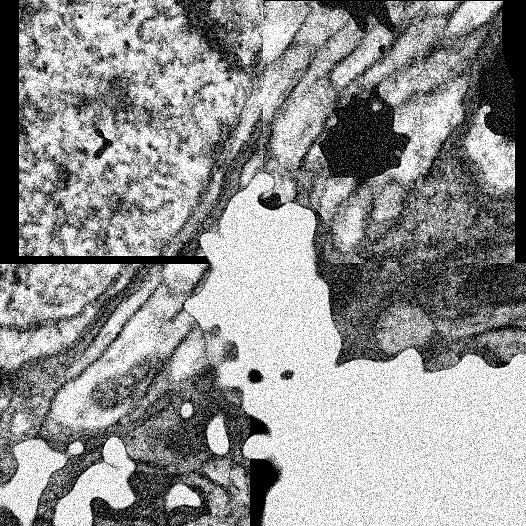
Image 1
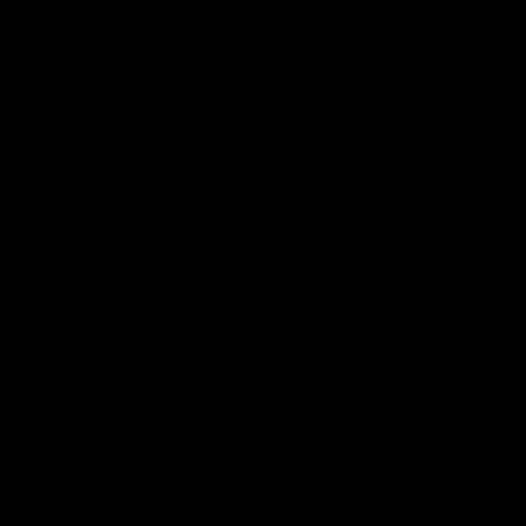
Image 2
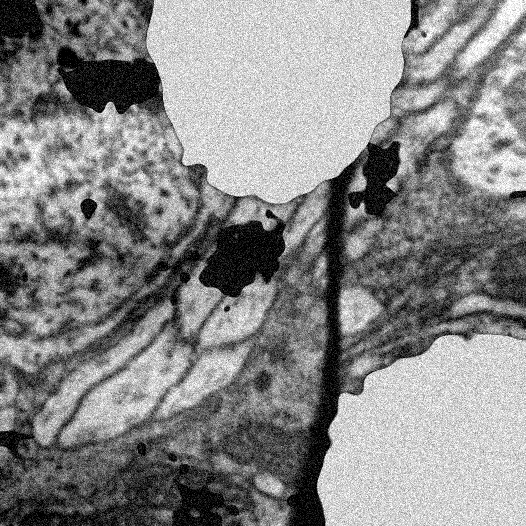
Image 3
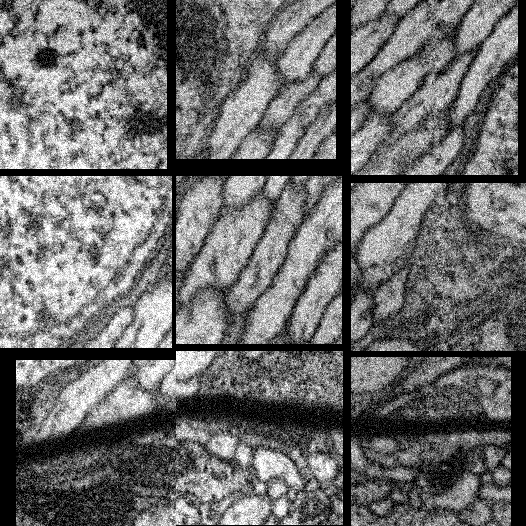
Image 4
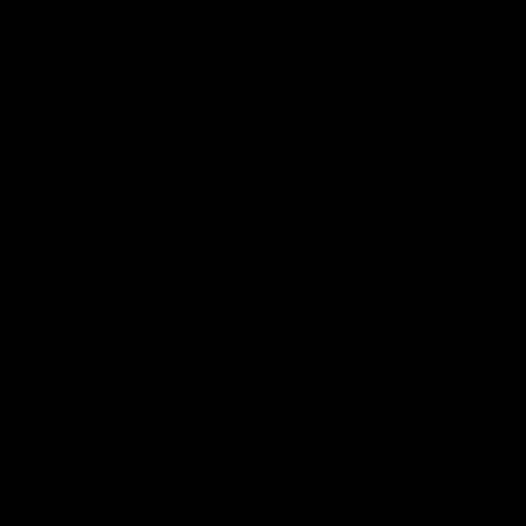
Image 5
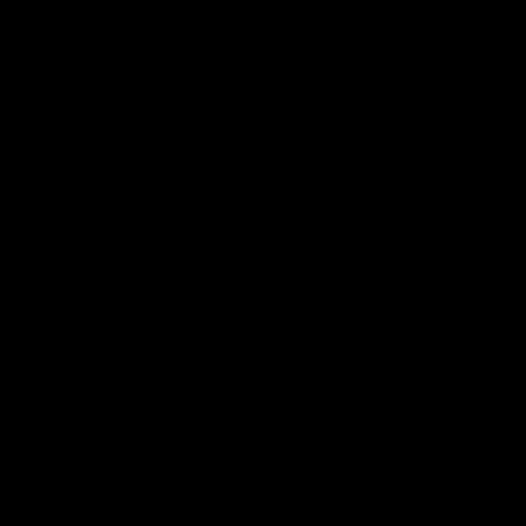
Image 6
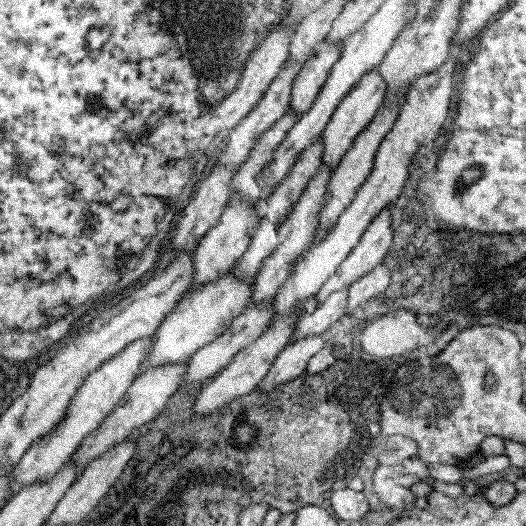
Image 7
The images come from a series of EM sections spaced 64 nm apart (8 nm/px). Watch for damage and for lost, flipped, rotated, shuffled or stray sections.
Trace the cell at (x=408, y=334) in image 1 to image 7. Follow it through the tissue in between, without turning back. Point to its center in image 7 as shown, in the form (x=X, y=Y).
(x=397, y=333)

